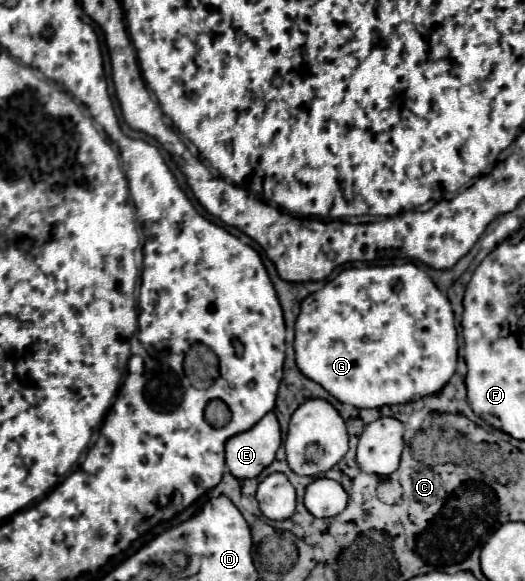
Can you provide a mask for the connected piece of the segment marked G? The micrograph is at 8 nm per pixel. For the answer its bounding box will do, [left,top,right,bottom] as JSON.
[296,264,458,408]

